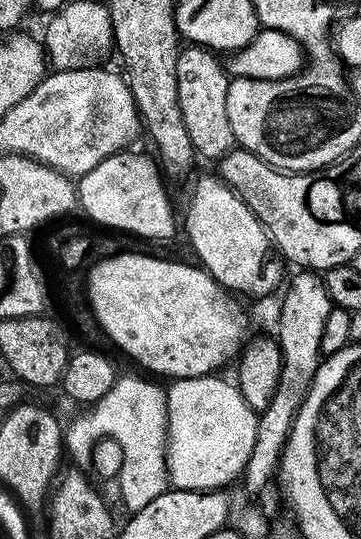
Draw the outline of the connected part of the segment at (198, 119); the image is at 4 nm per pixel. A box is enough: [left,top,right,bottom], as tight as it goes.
[177,47,236,162]

